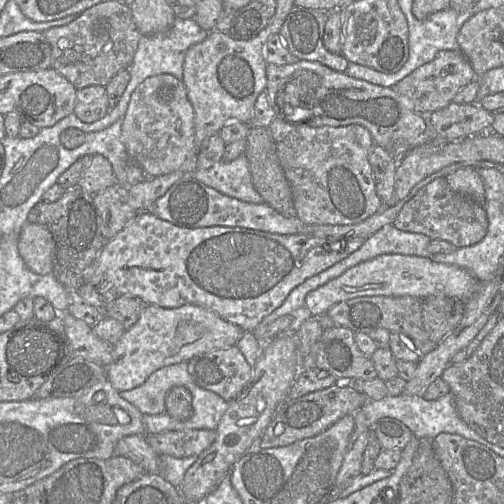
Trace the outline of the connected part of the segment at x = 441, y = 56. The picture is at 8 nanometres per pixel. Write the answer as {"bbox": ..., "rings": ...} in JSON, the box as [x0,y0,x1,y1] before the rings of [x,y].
{"bbox":[390,50,476,117],"rings":[[[442,50],[432,61],[418,67],[390,88],[404,96],[416,113],[429,117],[432,112],[447,107],[454,96],[474,79],[476,74],[472,65],[460,50]]]}

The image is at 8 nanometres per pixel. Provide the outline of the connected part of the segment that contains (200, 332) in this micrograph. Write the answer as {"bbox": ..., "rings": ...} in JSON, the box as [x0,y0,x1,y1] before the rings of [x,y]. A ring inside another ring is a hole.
{"bbox":[106,304,243,392],"rings":[[[186,304],[177,308],[147,305],[137,322],[124,332],[113,347],[106,377],[118,392],[131,390],[162,367],[187,362],[194,356],[235,345],[243,332],[240,326],[197,305]]]}

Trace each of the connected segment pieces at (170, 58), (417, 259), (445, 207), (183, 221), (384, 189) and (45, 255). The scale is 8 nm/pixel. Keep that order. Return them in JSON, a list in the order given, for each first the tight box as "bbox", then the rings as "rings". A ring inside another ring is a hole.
[{"bbox":[76,17,209,134],"rings":[[[175,17],[172,27],[167,31],[153,35],[141,35],[134,58],[128,68],[130,72],[129,83],[117,105],[113,109],[109,110],[106,115],[100,119],[100,125],[94,127],[94,129],[86,128],[84,130],[82,128],[76,128],[85,134],[90,132],[97,132],[109,127],[118,119],[122,118],[127,111],[133,91],[148,77],[160,74],[170,74],[178,80],[182,81],[183,64],[187,50],[191,46],[202,42],[208,36],[208,34],[209,32],[204,31],[194,21],[194,19],[180,19]]]},{"bbox":[304,254,478,316],"rings":[[[383,254],[346,270],[305,297],[304,307],[314,316],[325,314],[336,303],[356,297],[411,296],[421,300],[435,295],[466,302],[475,291],[478,281],[470,272],[455,265],[434,262],[431,257],[402,254]]]},{"bbox":[392,178,488,248],"rings":[[[436,178],[422,187],[404,204],[392,224],[402,231],[421,233],[431,239],[448,241],[457,248],[477,244],[488,230],[488,218],[483,206],[453,191],[445,178]]]},{"bbox":[147,175,305,234],"rings":[[[186,175],[158,198],[147,210],[155,216],[180,227],[200,228],[211,226],[242,227],[275,234],[300,233],[305,224],[297,217],[285,217],[266,203],[249,203],[224,195]]]},{"bbox":[369,143,398,203],"rings":[[[375,143],[370,151],[369,163],[372,168],[376,192],[383,203],[388,202],[394,194],[398,163],[386,150]]]},{"bbox":[18,223,55,275],"rings":[[[26,223],[20,231],[18,252],[26,266],[34,273],[40,275],[52,273],[55,242],[45,226]]]}]

